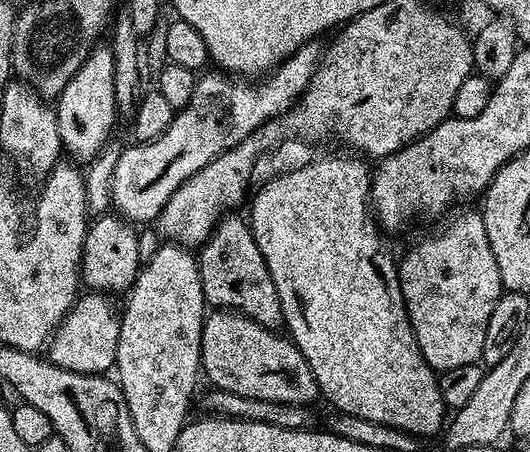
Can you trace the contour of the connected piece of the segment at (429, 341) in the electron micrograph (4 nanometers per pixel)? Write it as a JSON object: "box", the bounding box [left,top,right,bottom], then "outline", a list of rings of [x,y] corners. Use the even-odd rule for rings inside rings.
{"box":[397,207,503,371],"outline":[[[462,207],[445,218],[446,226],[439,233],[418,241],[397,262],[398,282],[404,295],[406,310],[416,335],[416,343],[424,359],[435,371],[477,365],[484,351],[484,334],[488,332],[488,319],[503,295],[500,267],[496,267],[496,255],[488,243],[488,231],[477,208]]]}

